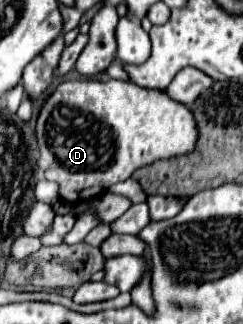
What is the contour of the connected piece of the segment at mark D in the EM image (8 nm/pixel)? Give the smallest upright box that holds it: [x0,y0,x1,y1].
[36,80,198,204]

